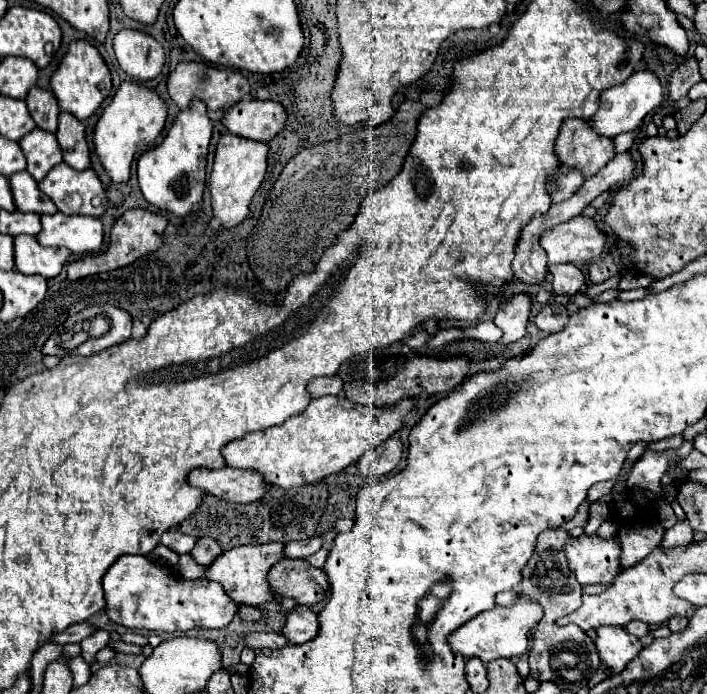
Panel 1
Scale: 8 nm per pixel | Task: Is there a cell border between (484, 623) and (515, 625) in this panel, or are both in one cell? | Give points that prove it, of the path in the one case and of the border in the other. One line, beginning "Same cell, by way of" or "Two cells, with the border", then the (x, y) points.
Same cell, by way of (499, 630)

